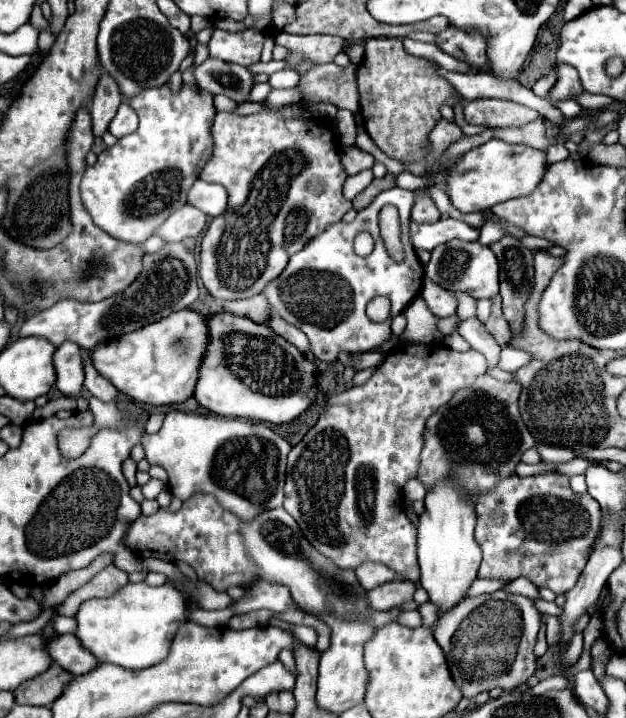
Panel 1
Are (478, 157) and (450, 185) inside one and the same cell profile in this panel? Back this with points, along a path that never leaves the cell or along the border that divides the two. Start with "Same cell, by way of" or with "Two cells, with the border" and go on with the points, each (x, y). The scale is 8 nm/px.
Same cell, by way of (478, 177), (465, 182)

